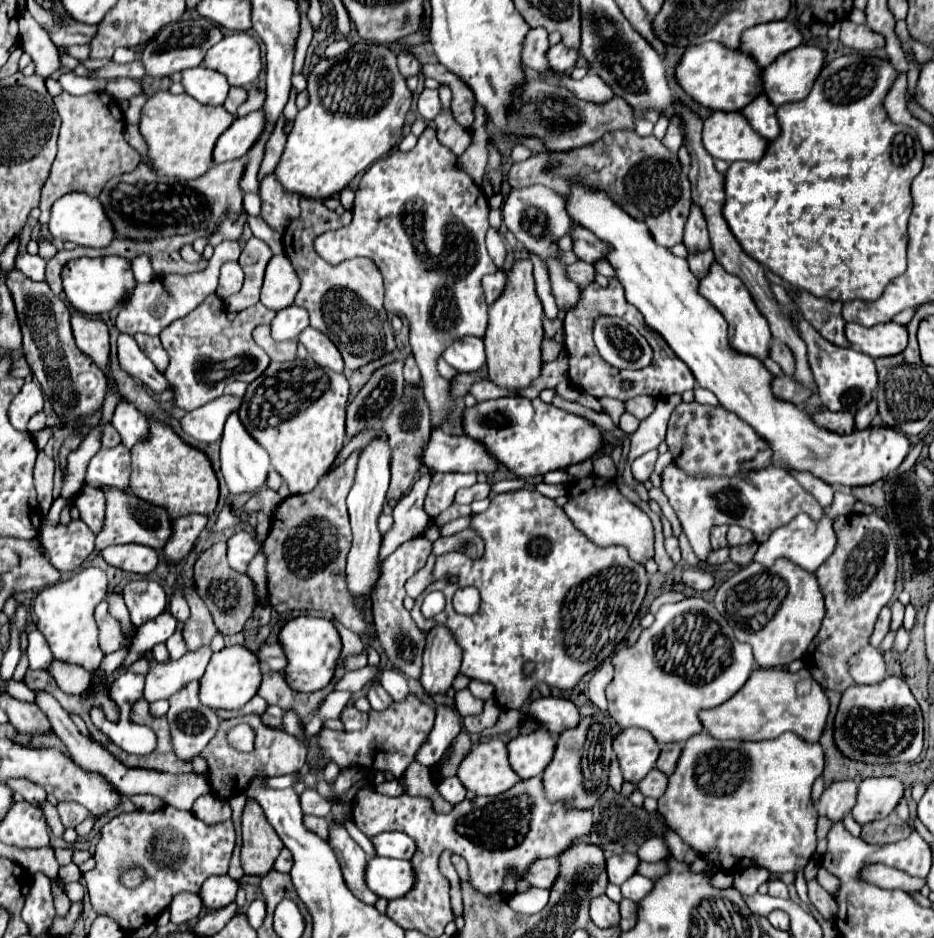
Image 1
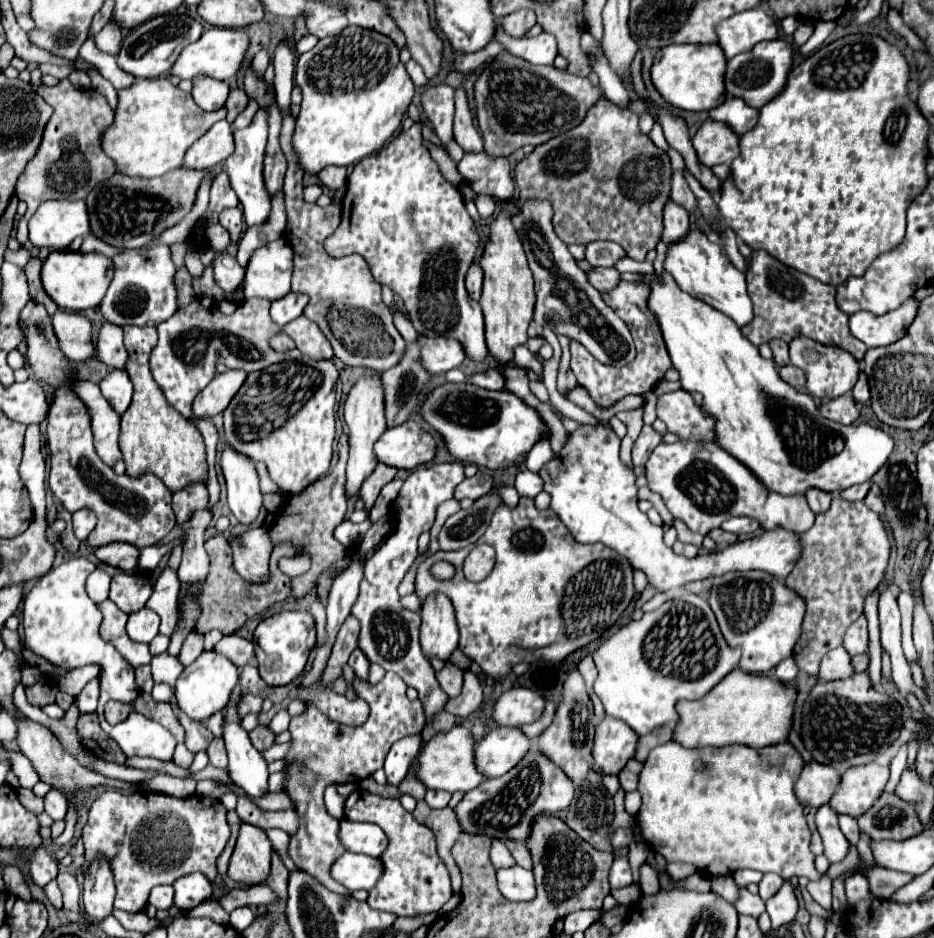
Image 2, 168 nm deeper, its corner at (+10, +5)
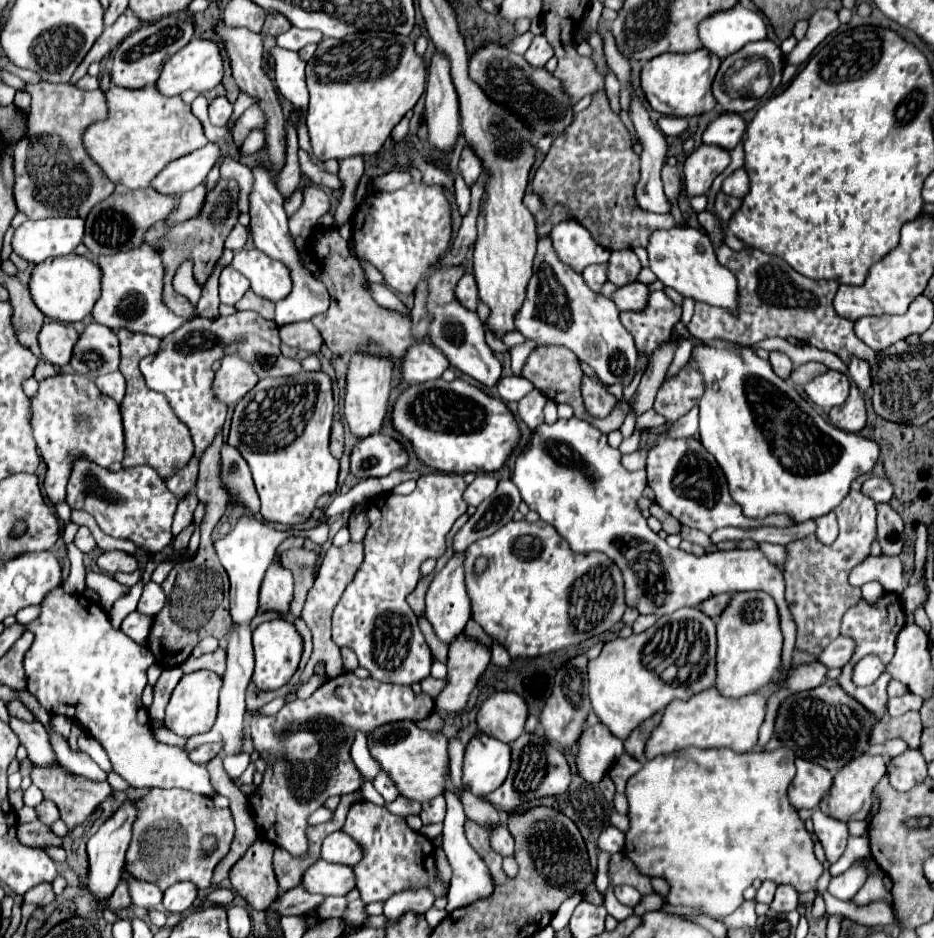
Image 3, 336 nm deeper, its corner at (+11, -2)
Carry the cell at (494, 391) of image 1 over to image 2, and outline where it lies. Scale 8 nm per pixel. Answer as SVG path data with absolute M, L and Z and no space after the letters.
M489 369L489 371L483 371L475 377L471 377L471 383L479 385L483 389L503 389L505 387L505 377L497 369Z

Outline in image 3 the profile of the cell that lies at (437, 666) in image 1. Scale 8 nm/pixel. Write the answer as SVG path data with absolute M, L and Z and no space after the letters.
M454 554L450 558L450 562L434 576L428 594L426 594L426 618L432 624L436 636L444 642L444 644L452 644L458 634L464 632L466 622L470 620L470 598L466 594L466 586L464 586L464 572L462 572L462 560L464 554Z

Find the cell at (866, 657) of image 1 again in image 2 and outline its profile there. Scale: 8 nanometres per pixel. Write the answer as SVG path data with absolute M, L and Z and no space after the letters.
M837 647L825 655L819 667L819 681L835 681L835 679L847 679L853 675L853 667L849 663L849 653L843 647Z

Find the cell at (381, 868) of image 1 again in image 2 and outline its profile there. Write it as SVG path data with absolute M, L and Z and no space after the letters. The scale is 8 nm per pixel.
M357 853L341 855L331 867L331 877L349 891L359 891L359 889L369 891L381 877L381 873L383 867L379 859Z

